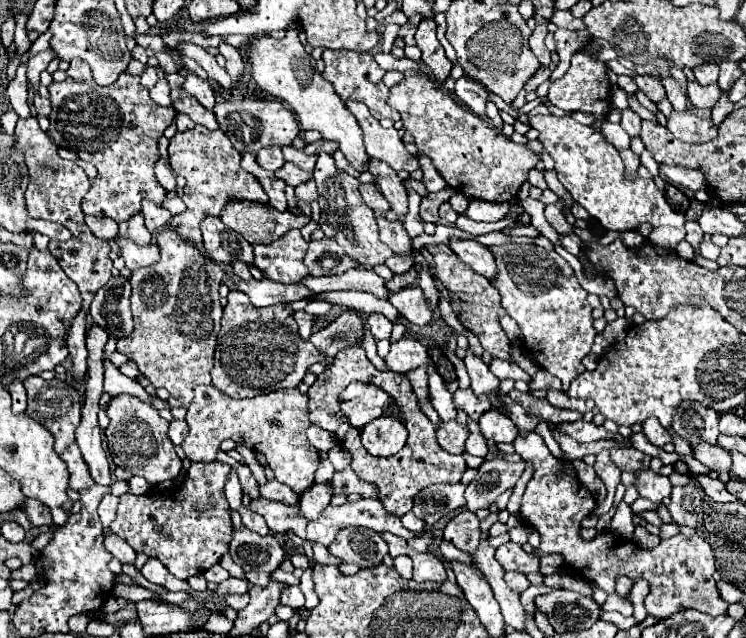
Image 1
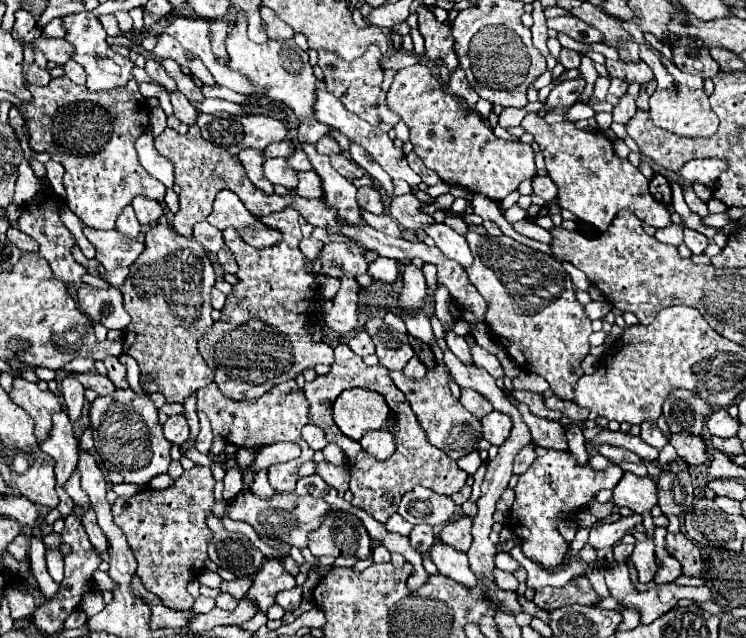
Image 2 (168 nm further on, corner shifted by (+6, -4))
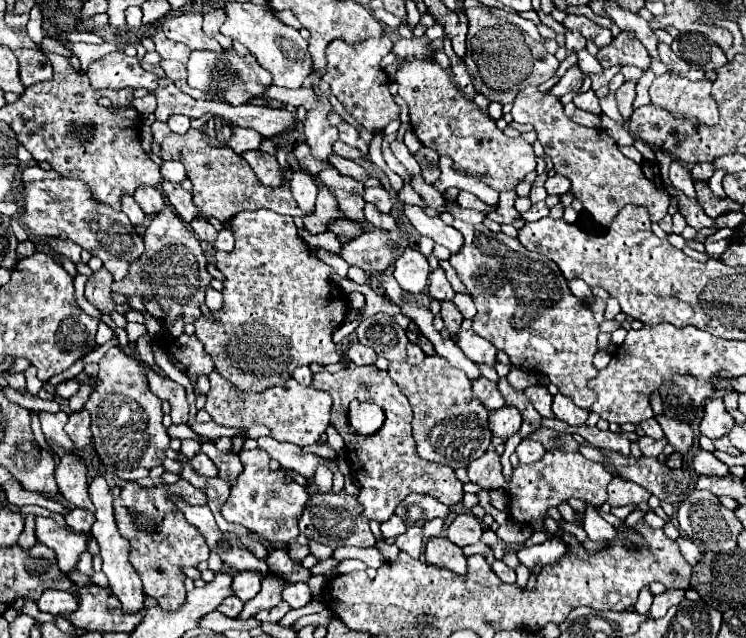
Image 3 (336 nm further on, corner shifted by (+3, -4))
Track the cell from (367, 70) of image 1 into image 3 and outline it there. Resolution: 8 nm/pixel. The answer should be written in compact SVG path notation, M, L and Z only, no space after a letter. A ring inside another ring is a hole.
M384 34L382 38L368 38L358 44L346 44L336 38L326 48L328 72L322 76L324 82L330 84L332 94L342 102L342 106L372 134L382 132L390 120L398 118L398 104L394 102L388 90L388 76L380 66L380 60L392 50L392 38Z

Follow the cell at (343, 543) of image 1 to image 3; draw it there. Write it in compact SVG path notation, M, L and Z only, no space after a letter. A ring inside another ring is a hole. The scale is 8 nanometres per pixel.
M346 490L342 492L312 492L302 516L298 518L298 526L300 532L304 532L310 540L316 540L320 544L328 544L332 548L340 548L340 546L360 546L360 548L368 548L376 544L376 538L370 532L368 526L368 518L364 516L364 508L358 502L356 496L346 494Z

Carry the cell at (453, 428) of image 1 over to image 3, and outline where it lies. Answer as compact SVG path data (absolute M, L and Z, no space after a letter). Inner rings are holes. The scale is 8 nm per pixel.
M438 354L426 356L422 364L408 364L408 362L390 362L388 366L390 378L400 386L402 394L410 400L414 410L412 420L412 436L416 440L416 452L420 458L456 468L466 468L468 462L480 458L488 450L488 444L492 442L492 432L488 428L488 410L484 410L484 404L472 394L472 382L468 380L466 372L454 368L448 364L446 358L440 358Z

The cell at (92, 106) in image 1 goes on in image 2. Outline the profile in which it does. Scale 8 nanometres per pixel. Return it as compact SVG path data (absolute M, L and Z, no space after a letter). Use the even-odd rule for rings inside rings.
M67 76L53 78L47 86L29 86L29 92L33 94L33 102L23 102L23 116L29 124L31 134L31 148L37 152L47 152L51 160L65 166L63 184L67 190L67 206L91 228L111 230L115 226L117 214L125 206L131 204L131 200L141 194L145 198L157 200L163 204L165 198L165 186L151 178L145 168L139 164L137 152L135 152L135 140L147 130L149 126L149 112L147 112L147 100L139 92L139 86L135 80L129 80L121 88L113 88L107 92L89 92L87 86L79 86L71 82Z

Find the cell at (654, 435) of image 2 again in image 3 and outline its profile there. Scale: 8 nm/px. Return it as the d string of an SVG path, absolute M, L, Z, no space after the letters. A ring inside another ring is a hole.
M648 418L648 420L644 420L644 422L640 424L640 428L644 430L644 434L646 434L646 436L650 436L650 438L654 438L654 440L660 440L660 438L664 438L664 432L662 432L660 424L658 424L654 418Z

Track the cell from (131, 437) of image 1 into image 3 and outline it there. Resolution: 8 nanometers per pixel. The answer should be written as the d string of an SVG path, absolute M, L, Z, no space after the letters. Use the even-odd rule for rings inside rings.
M110 348L104 358L98 362L100 372L100 384L92 390L88 402L84 404L84 410L90 412L92 418L92 436L94 436L94 448L100 456L100 460L108 466L114 468L124 468L124 470L132 470L138 466L144 468L154 468L160 466L164 456L164 450L170 446L170 438L166 434L166 428L162 426L162 410L160 410L160 398L156 398L150 388L148 388L148 378L146 378L146 370L140 366L140 362L136 362L134 358L126 356L120 348Z

